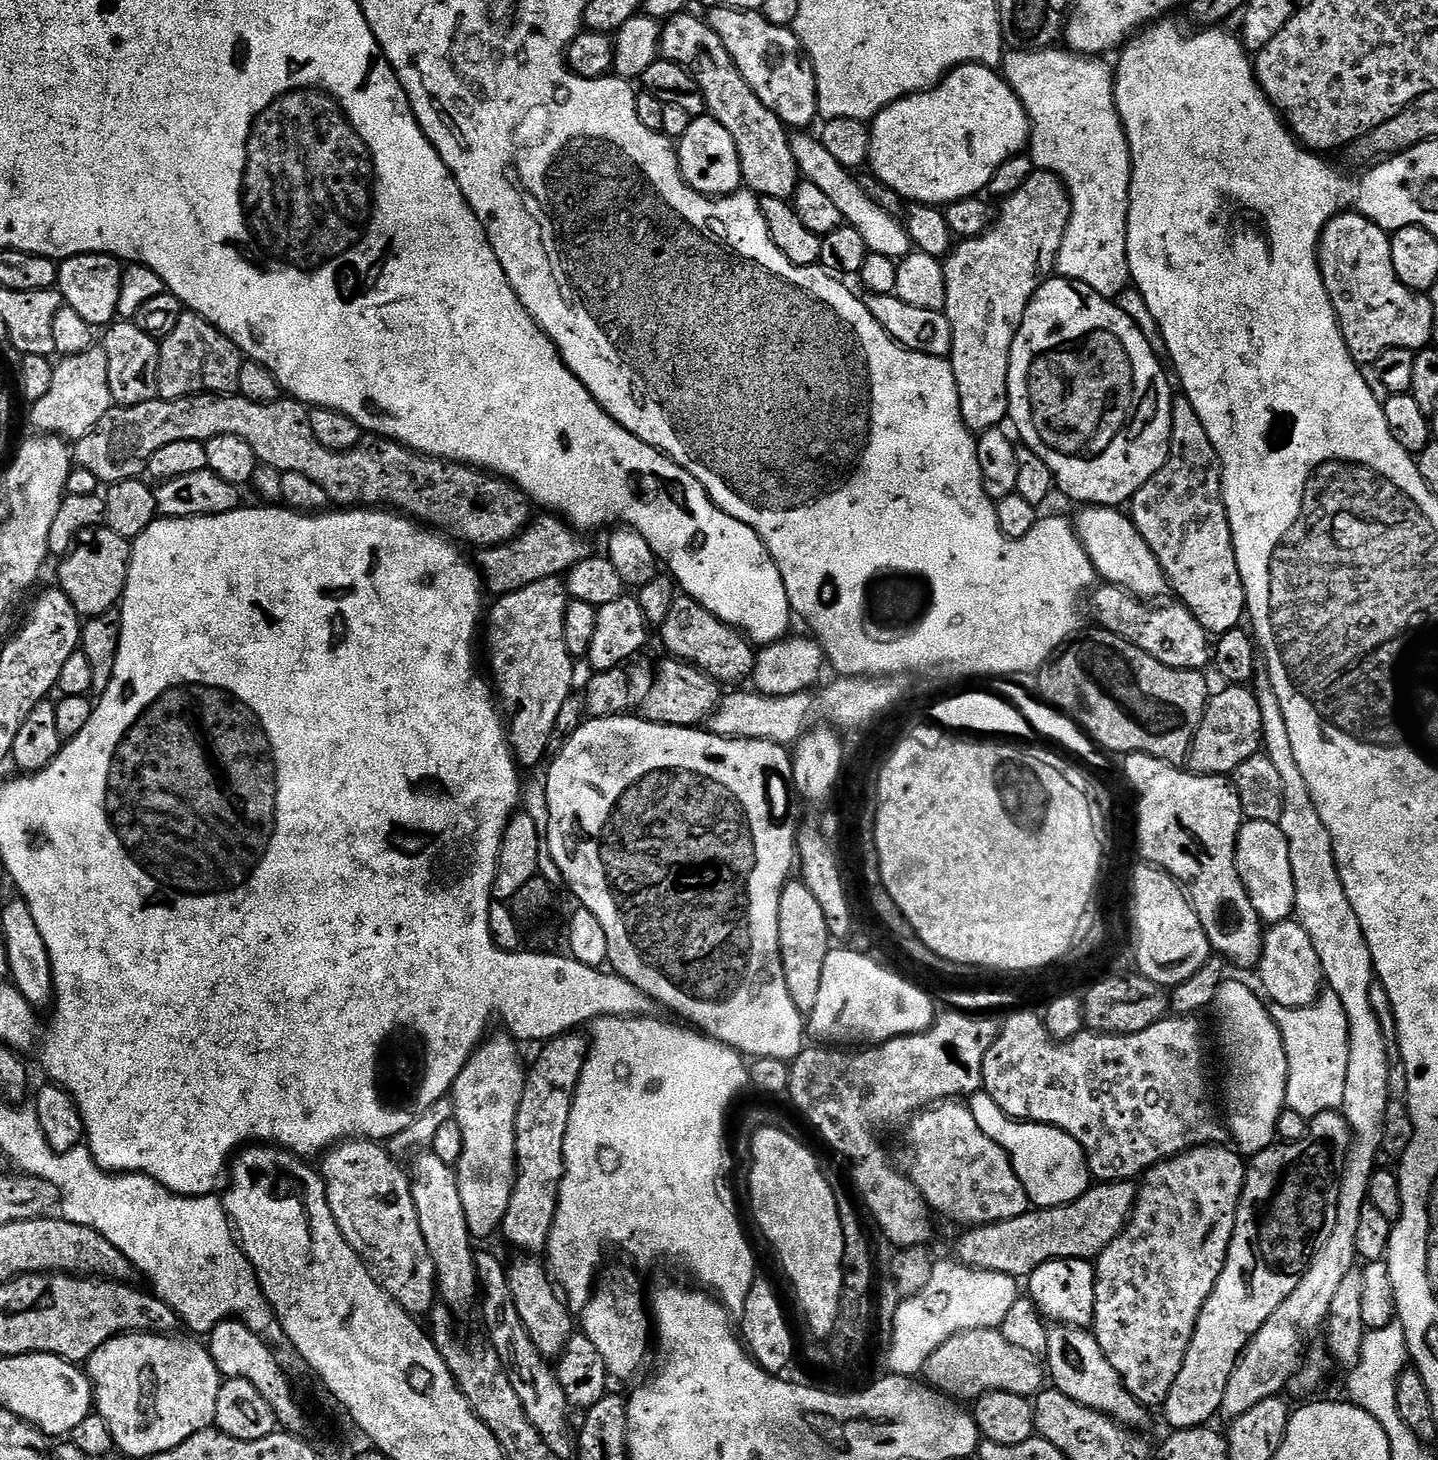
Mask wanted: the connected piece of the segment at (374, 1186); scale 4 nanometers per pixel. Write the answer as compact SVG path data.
M357 1138L354 1140L345 1140L331 1148L327 1152L323 1153L322 1161L324 1165L319 1165L318 1171L321 1176L324 1177L324 1187L328 1190L328 1205L330 1210L334 1214L336 1219L336 1225L340 1233L346 1238L346 1242L353 1248L355 1252L360 1255L361 1260L368 1265L369 1269L374 1273L377 1280L380 1281L382 1287L384 1287L388 1293L392 1295L397 1302L403 1306L411 1316L420 1318L422 1314L431 1313L434 1305L438 1300L438 1285L436 1282L436 1271L434 1270L434 1262L430 1258L430 1250L426 1250L426 1242L422 1238L422 1226L418 1226L418 1210L414 1206L414 1198L412 1197L412 1182L407 1171L404 1172L399 1168L397 1157L393 1156L388 1151L387 1147L383 1143L375 1140L366 1140L363 1138Z

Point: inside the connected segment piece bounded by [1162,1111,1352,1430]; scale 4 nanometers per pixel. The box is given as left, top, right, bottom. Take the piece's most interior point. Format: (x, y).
(1286, 1211)

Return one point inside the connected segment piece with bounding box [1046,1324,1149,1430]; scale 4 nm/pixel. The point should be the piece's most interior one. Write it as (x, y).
(1075, 1364)

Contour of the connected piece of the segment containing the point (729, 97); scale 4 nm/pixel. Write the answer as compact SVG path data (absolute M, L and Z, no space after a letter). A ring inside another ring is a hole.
M685 10L679 16L663 21L660 30L661 57L682 65L692 73L708 103L707 115L730 130L738 150L743 183L759 197L791 201L796 187L802 183L802 177L792 153L789 129L767 108L762 98L750 90L746 78L742 78L734 58L730 56L730 50L726 50L722 38L714 34L707 19L700 17L699 20L690 13Z

